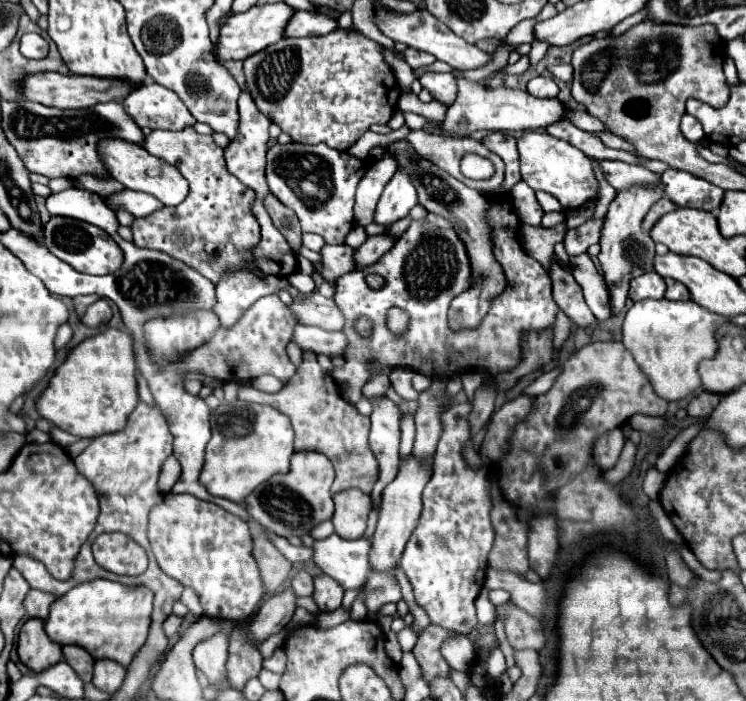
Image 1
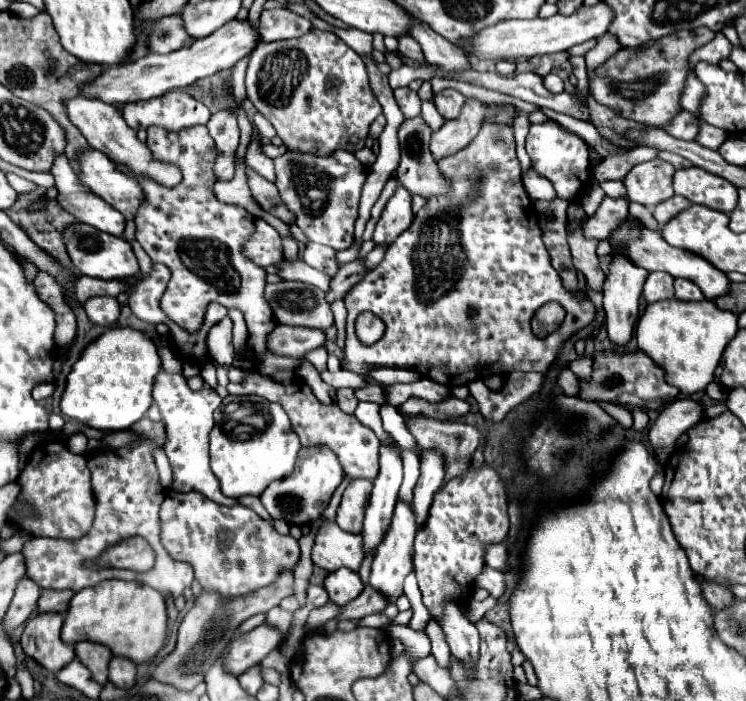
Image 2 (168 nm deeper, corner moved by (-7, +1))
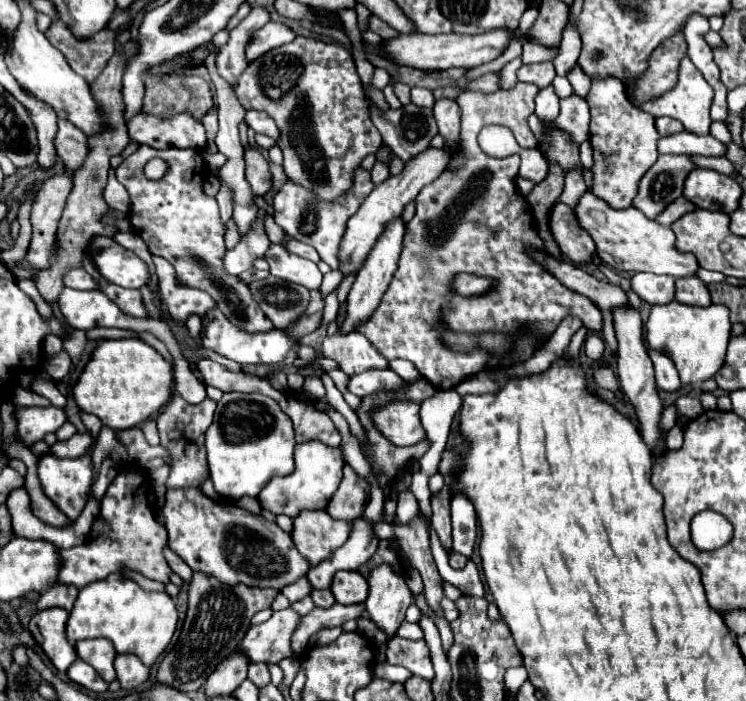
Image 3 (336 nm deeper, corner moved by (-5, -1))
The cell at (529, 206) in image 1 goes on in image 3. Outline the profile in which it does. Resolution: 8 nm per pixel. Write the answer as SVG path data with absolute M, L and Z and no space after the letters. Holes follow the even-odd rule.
M519 56L505 65L499 72L500 86L502 90L509 90L517 83L517 70L523 65L522 57Z

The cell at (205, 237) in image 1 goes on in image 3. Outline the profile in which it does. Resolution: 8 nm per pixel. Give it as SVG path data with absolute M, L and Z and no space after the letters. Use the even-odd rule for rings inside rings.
M139 146L137 152L125 158L125 162L115 170L117 180L127 188L131 196L131 228L145 240L149 252L171 262L179 280L189 288L205 290L209 296L213 296L213 300L221 300L221 312L229 318L229 322L233 322L233 326L249 334L269 332L275 326L269 322L269 318L265 318L261 310L257 310L247 284L237 276L225 274L223 270L225 226L219 218L217 200L203 194L201 186L205 172L207 166L199 150L157 150L151 146ZM157 156L169 162L169 172L161 180L147 180L143 166Z

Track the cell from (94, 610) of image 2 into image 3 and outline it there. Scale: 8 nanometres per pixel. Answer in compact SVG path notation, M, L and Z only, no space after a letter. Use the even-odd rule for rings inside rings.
M117 572L79 590L67 620L67 638L71 644L85 638L107 638L119 654L133 652L145 666L151 666L169 646L177 620L175 600L167 592L145 592L137 582Z

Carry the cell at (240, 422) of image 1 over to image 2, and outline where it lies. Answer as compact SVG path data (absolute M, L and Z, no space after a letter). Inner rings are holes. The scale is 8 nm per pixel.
M231 394L215 410L215 428L211 430L209 444L211 444L211 470L221 484L221 492L231 498L259 496L273 480L289 476L295 468L295 458L301 448L299 438L291 428L289 416L279 404L263 400L259 396L231 396Z

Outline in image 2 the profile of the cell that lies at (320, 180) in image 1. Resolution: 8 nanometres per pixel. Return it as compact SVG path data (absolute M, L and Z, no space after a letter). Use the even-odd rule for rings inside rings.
M287 150L275 160L275 184L281 200L297 214L297 226L311 242L345 250L353 244L353 226L361 188L367 180L367 168L351 152L333 152L331 156L311 156L307 152Z

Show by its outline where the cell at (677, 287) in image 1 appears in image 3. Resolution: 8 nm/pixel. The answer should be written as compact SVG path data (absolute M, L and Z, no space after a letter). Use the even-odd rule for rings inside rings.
M695 276L677 280L677 296L675 298L689 306L709 306L711 304L707 286Z

